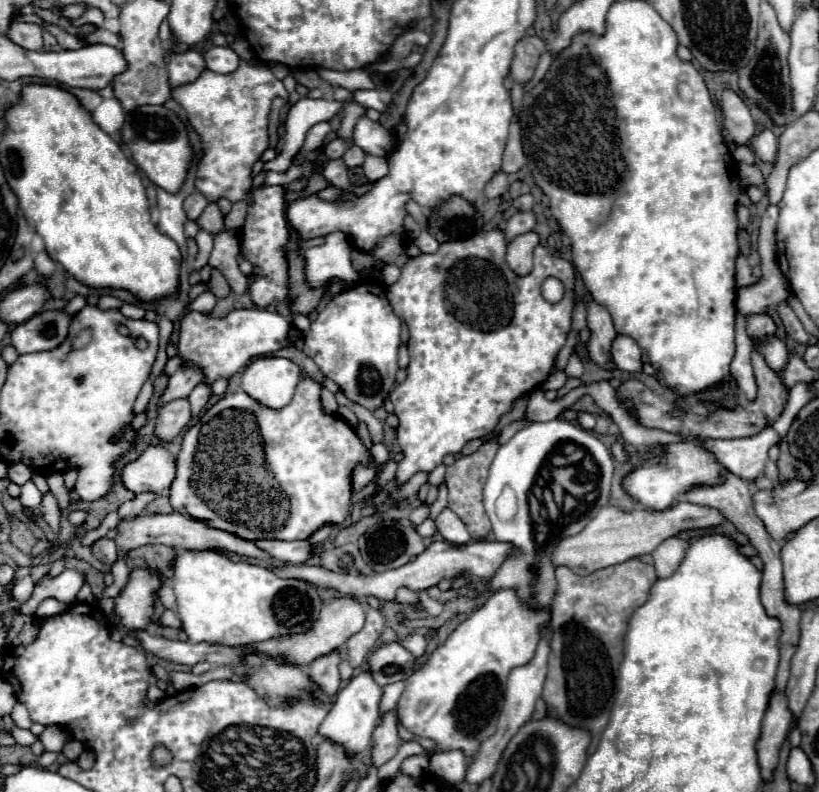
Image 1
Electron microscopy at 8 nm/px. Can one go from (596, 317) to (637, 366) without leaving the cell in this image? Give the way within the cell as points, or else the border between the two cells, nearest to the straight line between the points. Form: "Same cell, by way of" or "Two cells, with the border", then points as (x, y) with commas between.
Two cells, with the border (616, 368), (615, 362), (612, 360), (611, 349), (613, 346), (613, 341), (615, 341), (618, 335)

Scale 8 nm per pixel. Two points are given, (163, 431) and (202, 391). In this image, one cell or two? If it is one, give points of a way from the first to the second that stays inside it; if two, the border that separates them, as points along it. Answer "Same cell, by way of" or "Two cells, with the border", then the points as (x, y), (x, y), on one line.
Two cells, with the border (188, 397), (189, 403), (191, 404), (192, 416), (194, 418)

